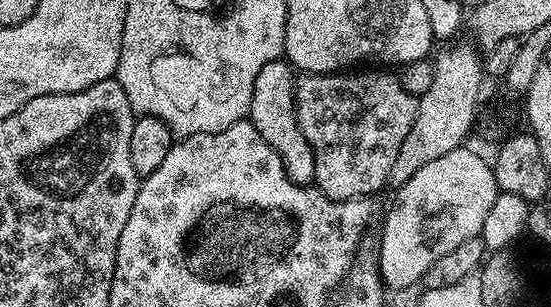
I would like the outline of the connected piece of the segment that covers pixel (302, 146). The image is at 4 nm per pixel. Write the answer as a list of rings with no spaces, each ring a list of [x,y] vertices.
[[[285,60],[264,63],[260,67],[260,75],[256,75],[256,83],[252,91],[252,103],[248,119],[264,135],[264,143],[280,155],[280,163],[284,163],[284,171],[288,179],[297,185],[314,185],[316,175],[316,155],[312,155],[312,147],[308,147],[308,139],[304,139],[304,131],[300,131],[300,123],[294,110],[294,83],[296,73]]]

